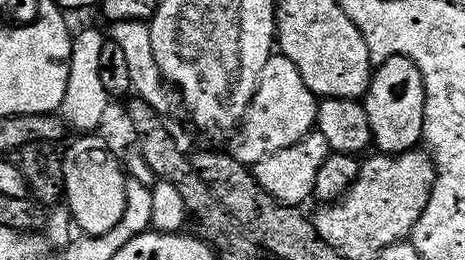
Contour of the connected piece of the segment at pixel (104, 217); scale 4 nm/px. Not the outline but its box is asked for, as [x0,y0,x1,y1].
[64,135,129,237]

